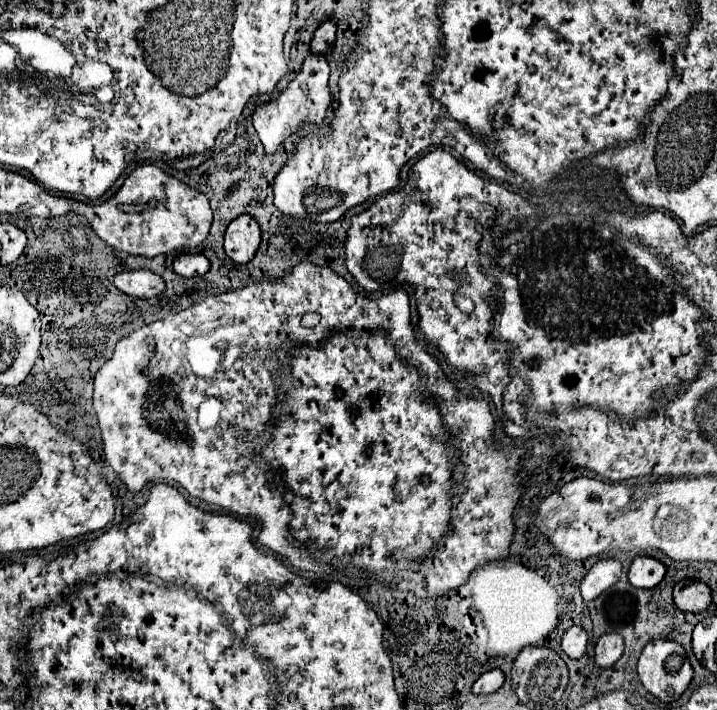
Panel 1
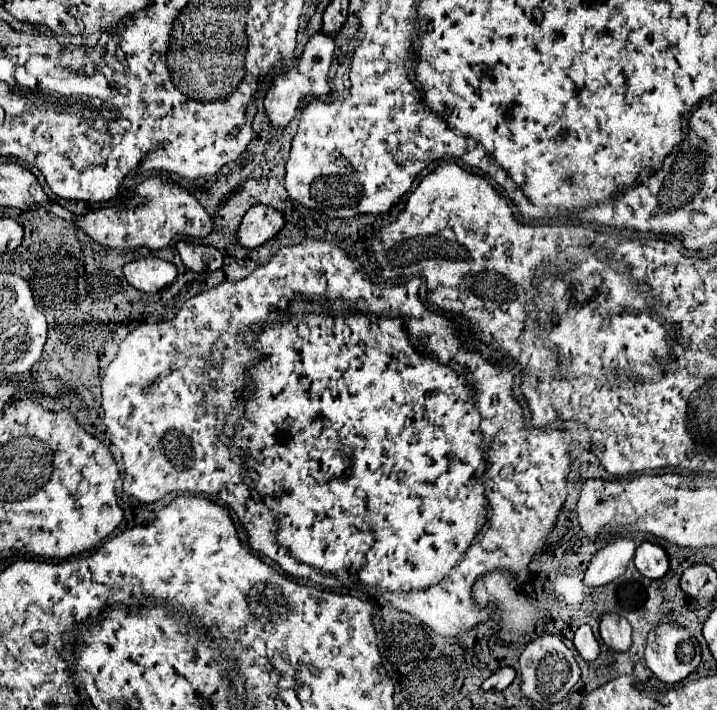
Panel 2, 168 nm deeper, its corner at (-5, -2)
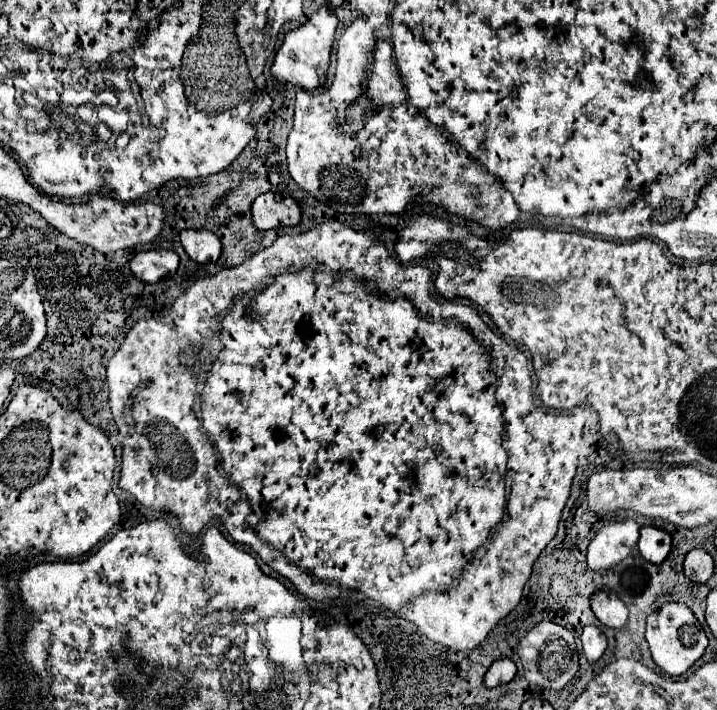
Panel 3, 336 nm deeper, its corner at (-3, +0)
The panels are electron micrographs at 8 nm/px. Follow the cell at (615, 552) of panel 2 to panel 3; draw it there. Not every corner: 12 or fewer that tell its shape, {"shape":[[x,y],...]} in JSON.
{"shape":[[635,520],[605,522],[587,550],[591,570],[625,560],[639,540]]}

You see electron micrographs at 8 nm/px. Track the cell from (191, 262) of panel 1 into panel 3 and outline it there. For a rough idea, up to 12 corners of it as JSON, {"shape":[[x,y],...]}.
{"shape":[[183,230],[181,244],[199,264],[217,262],[221,242],[209,230]]}

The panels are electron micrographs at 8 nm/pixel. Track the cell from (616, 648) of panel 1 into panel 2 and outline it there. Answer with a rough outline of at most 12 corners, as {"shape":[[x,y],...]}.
{"shape":[[603,614],[601,638],[613,652],[627,652],[631,626]]}

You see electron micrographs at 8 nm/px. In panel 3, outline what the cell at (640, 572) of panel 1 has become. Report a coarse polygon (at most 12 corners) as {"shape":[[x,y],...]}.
{"shape":[[643,526],[637,546],[659,564],[671,550],[671,534]]}

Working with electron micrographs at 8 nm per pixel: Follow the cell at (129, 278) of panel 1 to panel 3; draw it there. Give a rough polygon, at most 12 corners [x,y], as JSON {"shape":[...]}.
{"shape":[[171,250],[139,252],[129,262],[149,284],[175,274],[179,256]]}

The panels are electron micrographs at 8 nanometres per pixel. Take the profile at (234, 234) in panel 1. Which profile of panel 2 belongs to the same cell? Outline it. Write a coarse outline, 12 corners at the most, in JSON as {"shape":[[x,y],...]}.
{"shape":[[253,206],[237,240],[245,250],[263,246],[283,228],[281,212]]}

